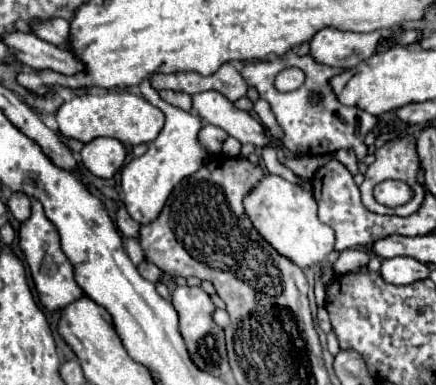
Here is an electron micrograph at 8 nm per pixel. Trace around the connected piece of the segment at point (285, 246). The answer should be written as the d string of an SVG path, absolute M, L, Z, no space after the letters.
M265 175L243 199L245 213L253 227L281 255L289 257L301 269L315 267L325 261L335 245L335 231L317 217L317 203L311 191L285 181L279 175Z

